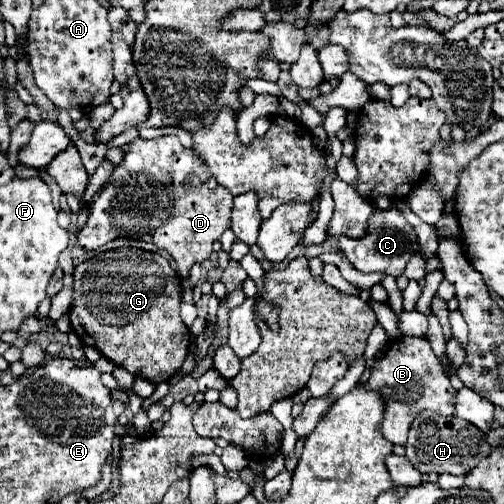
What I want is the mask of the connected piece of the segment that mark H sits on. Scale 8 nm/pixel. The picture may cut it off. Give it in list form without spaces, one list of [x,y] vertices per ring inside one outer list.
[[[430,410],[414,416],[414,422],[408,432],[408,442],[404,448],[408,460],[422,474],[434,472],[434,474],[452,474],[452,476],[468,474],[482,458],[486,458],[492,452],[490,444],[486,442],[486,434],[470,426],[470,422],[458,416],[440,416]]]

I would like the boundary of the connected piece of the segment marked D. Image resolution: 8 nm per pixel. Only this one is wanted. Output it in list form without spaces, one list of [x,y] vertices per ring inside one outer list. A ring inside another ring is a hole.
[[[160,136],[152,140],[136,138],[128,142],[122,150],[124,150],[122,162],[114,168],[110,176],[110,180],[114,182],[104,184],[92,198],[90,218],[82,228],[82,232],[78,234],[78,244],[84,250],[98,250],[110,240],[124,236],[152,242],[158,248],[164,248],[172,256],[180,278],[190,276],[190,268],[210,258],[214,240],[218,240],[220,234],[230,226],[230,210],[234,196],[230,194],[230,190],[226,190],[216,182],[206,162],[202,162],[202,158],[194,154],[194,150],[184,148],[176,136]]]

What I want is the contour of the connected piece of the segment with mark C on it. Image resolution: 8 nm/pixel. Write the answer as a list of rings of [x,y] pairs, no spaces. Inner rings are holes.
[[[392,206],[390,210],[374,208],[374,216],[370,220],[366,236],[360,240],[340,236],[338,248],[346,254],[346,258],[350,260],[350,264],[356,270],[360,270],[360,272],[384,272],[384,274],[390,274],[394,278],[404,274],[404,266],[414,252],[420,254],[416,234],[410,228],[410,224],[406,222],[406,218],[396,210],[396,206]]]

